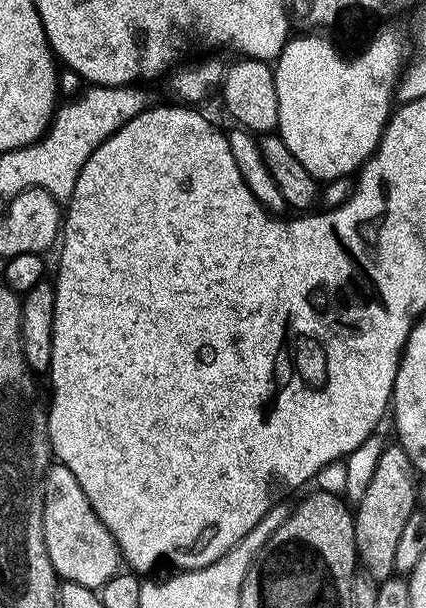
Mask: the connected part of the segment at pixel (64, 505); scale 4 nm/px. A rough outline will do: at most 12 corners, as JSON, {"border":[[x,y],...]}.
{"border":[[73,471],[43,478],[43,530],[55,574],[99,591],[119,544]]}

